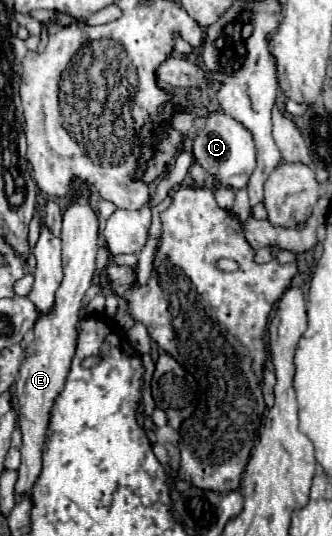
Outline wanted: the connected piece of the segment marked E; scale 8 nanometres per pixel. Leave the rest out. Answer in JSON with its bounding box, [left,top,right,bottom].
[16,194,98,494]

